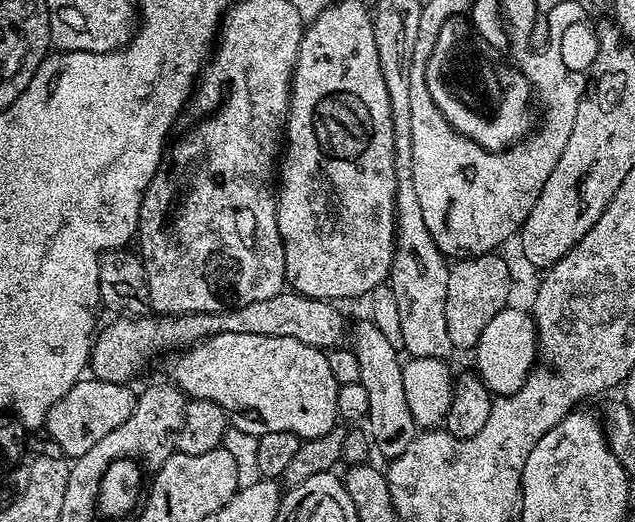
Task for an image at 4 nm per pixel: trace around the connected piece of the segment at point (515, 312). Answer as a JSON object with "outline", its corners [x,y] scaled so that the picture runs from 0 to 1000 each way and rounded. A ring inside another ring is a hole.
{"outline":[[[809,586],[791,590],[783,609],[776,609],[770,625],[764,625],[764,640],[757,640],[753,659],[745,669],[745,680],[750,705],[746,711],[775,755],[800,759],[803,751],[813,751],[828,732],[844,695],[841,690],[846,690],[841,611]]]}

